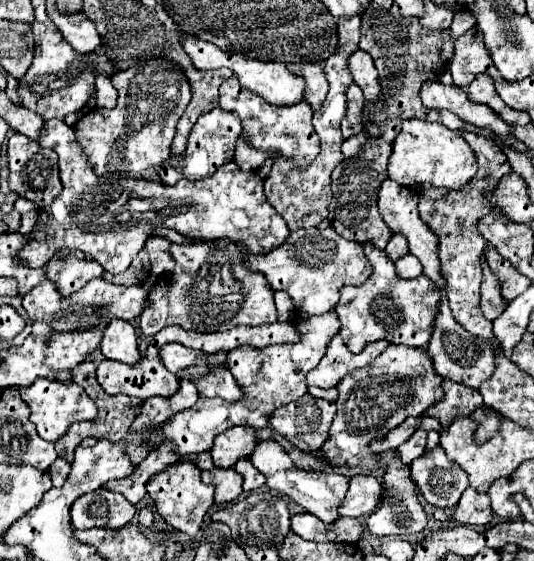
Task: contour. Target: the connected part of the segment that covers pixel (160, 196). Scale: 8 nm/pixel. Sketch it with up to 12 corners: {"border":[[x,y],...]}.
{"border":[[45,122],[63,190],[17,254],[61,248],[121,274],[159,228],[267,254],[289,228],[255,172],[227,162],[175,186],[93,174]]}

